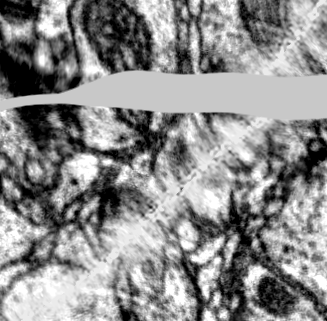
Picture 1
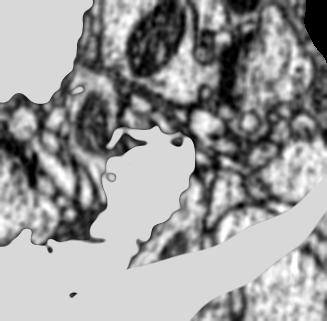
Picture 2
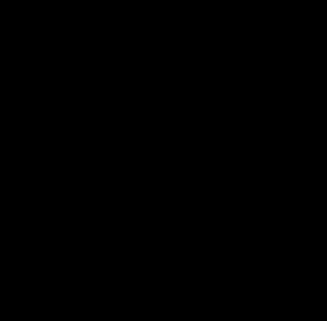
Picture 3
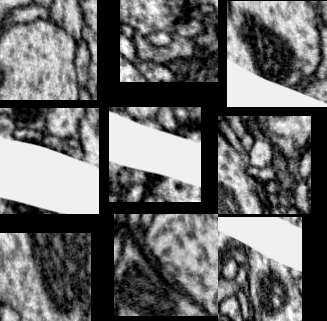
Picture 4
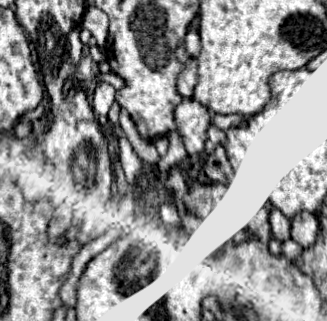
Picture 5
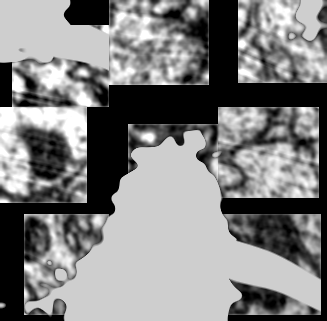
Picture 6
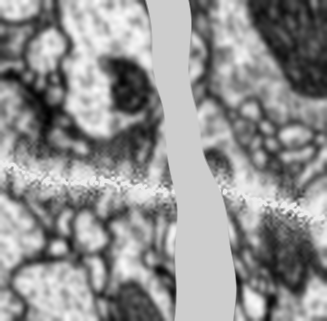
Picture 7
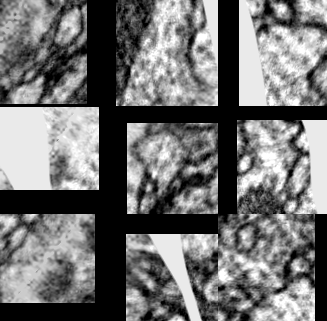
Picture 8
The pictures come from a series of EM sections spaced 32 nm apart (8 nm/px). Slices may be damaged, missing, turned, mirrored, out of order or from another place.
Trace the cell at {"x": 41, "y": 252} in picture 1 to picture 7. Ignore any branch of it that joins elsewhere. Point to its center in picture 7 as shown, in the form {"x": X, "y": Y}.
{"x": 63, "y": 225}

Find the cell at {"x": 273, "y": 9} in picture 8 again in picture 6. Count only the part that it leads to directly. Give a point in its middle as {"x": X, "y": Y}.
{"x": 278, "y": 131}

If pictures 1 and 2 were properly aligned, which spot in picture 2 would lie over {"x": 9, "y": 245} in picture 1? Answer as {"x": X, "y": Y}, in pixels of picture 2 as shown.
{"x": 296, "y": 187}

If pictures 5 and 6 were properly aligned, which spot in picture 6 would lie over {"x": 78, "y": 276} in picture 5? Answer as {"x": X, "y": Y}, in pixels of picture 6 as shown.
{"x": 250, "y": 9}

